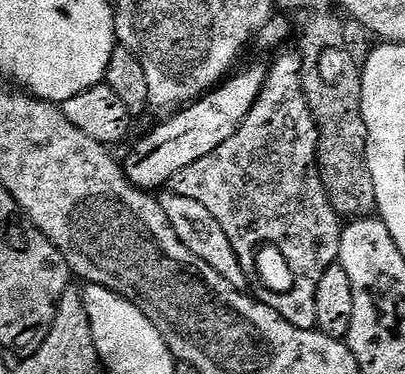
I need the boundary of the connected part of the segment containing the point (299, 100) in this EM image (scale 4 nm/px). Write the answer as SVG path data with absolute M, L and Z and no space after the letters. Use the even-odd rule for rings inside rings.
M296 69L292 75L288 73L288 85L284 85L284 89L272 89L272 83L266 81L236 135L232 135L232 139L224 139L212 155L204 155L204 159L192 163L192 167L176 171L168 189L176 195L184 195L184 199L196 199L196 203L204 203L204 207L212 211L216 223L224 227L224 235L228 235L228 243L232 243L247 279L258 276L256 254L259 248L263 245L276 246L284 259L288 259L288 267L292 267L294 286L287 293L259 288L257 300L288 319L292 327L315 328L316 283L320 283L320 275L324 275L327 267L338 260L344 225L338 212L330 206L326 188L318 174L318 129L314 126L314 116L302 90L302 75L296 75Z

